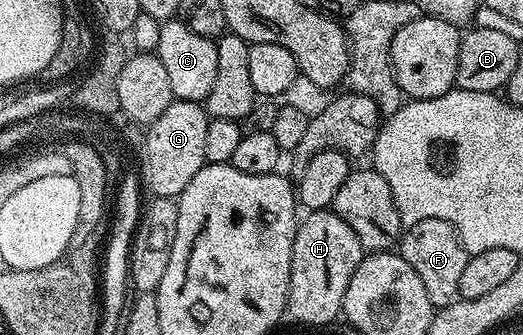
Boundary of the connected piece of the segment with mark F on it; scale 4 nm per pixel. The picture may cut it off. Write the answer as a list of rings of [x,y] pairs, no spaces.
[[[426,219],[417,221],[417,225],[406,228],[397,244],[397,254],[417,272],[417,277],[425,284],[425,293],[429,293],[432,307],[448,307],[459,298],[461,272],[469,258],[457,229],[449,221]]]

